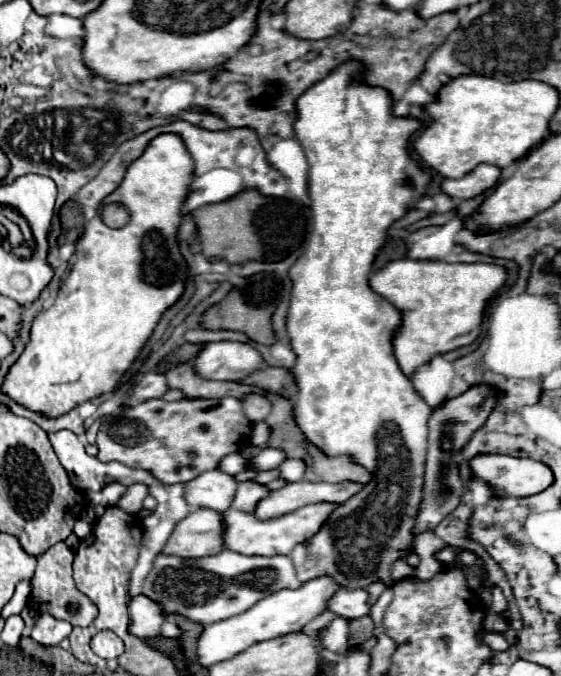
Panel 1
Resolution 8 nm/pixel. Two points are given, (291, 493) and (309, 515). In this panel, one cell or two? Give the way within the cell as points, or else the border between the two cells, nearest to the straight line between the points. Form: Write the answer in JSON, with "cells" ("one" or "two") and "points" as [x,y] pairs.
{"cells":"two","points":[[253,513],[260,520],[269,520],[295,512],[298,508],[303,508],[308,504],[318,502],[339,503]]}

